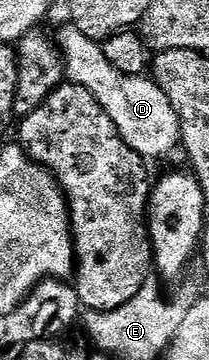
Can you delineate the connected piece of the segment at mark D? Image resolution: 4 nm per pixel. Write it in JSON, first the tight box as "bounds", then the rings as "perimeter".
{"bounds":[55,25,181,158],"perimeter":[[[66,25],[55,38],[65,55],[65,73],[69,83],[77,83],[94,94],[102,109],[116,125],[121,139],[142,158],[161,157],[171,152],[181,141],[181,123],[167,97],[148,76],[131,75],[115,69],[105,56],[105,48],[79,28]]]}

